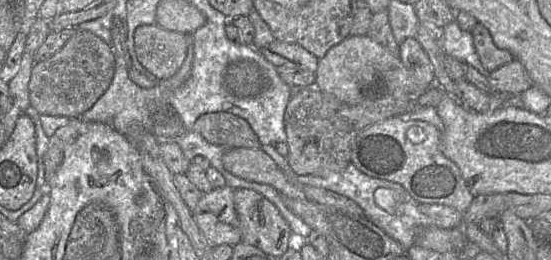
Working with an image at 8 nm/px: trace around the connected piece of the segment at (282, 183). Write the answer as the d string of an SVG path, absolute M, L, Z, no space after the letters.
M229 149L223 154L222 163L234 176L270 185L285 198L306 198L301 186L290 181L262 149Z

